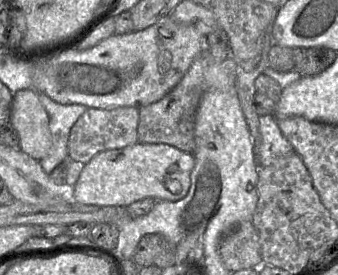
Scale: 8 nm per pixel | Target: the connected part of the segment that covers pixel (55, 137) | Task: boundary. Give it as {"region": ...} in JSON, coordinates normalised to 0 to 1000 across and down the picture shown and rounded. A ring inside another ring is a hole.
{"region":[[[109,331],[109,353],[145,425],[145,469],[154,495],[151,553],[115,593],[127,618],[151,629],[201,578],[201,495],[213,458],[260,396],[237,378],[180,378],[136,342]]]}

